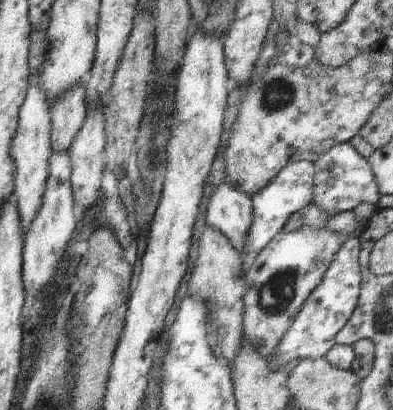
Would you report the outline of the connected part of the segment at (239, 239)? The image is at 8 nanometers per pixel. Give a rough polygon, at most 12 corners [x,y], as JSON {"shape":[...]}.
{"shape":[[227,180],[207,204],[206,224],[241,255],[254,219],[253,198]]}

